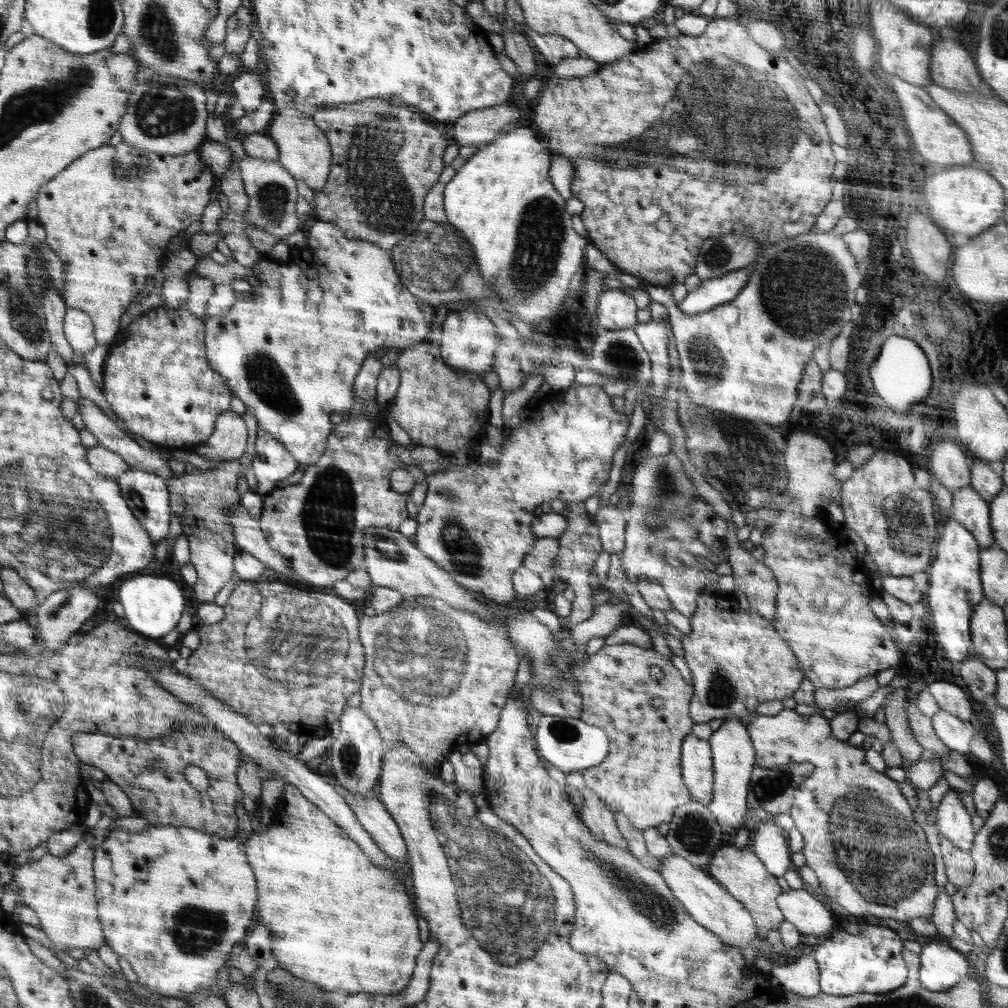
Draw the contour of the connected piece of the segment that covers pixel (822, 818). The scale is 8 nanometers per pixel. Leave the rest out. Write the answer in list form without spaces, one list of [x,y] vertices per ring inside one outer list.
[[[785,708],[774,716],[756,715],[747,721],[747,729],[755,750],[756,765],[787,767],[795,763],[812,763],[815,766],[810,776],[794,791],[789,814],[805,842],[801,850],[805,865],[815,873],[819,889],[829,896],[833,907],[854,916],[871,915],[908,924],[916,918],[931,917],[938,896],[934,854],[929,849],[925,830],[915,821],[899,782],[872,769],[864,757],[866,750],[861,746],[836,739],[826,712],[801,715],[794,709]]]

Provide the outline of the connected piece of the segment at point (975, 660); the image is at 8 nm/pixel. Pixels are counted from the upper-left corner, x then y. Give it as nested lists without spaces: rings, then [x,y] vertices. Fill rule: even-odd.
[[[971,653],[960,663],[960,674],[978,703],[984,703],[988,697],[995,695],[997,676],[994,670],[988,668],[975,654]]]

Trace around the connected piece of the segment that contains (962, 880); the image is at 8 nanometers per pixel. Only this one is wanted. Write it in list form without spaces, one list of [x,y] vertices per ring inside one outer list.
[[[945,836],[938,837],[948,883],[956,888],[968,887],[974,878],[975,864],[968,851],[954,846]]]

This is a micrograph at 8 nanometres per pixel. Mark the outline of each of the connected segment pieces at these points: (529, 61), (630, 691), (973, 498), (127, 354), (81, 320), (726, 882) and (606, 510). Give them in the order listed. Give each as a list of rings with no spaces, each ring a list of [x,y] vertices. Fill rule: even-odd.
[[[517,28],[512,32],[502,32],[502,36],[506,45],[504,52],[518,68],[517,72],[521,75],[534,78],[534,68],[536,68],[534,60],[535,52],[524,33]]]
[[[632,643],[604,645],[596,651],[596,653],[590,655],[583,665],[574,665],[571,668],[571,674],[573,674],[575,680],[579,682],[580,693],[582,693],[581,698],[583,705],[580,719],[586,724],[590,724],[590,726],[600,727],[606,732],[609,738],[609,753],[606,755],[606,758],[595,768],[585,768],[581,770],[585,785],[588,789],[593,790],[613,813],[622,814],[622,816],[626,817],[631,822],[631,825],[638,830],[643,831],[647,828],[657,827],[659,824],[662,824],[662,822],[669,823],[673,819],[676,808],[688,804],[693,800],[681,775],[681,746],[683,740],[691,734],[692,727],[695,725],[695,722],[689,715],[689,704],[693,696],[693,686],[684,681],[682,675],[680,675],[680,671],[672,665],[672,661],[670,661],[669,658],[660,655],[660,653],[653,648],[645,649]],[[652,666],[660,666],[664,677],[660,678],[660,680],[654,679],[650,673]],[[652,699],[660,699],[660,701],[664,702],[659,707],[655,707],[652,704]]]
[[[971,487],[953,492],[950,515],[964,528],[969,529],[981,550],[996,543],[990,526],[989,504]]]
[[[164,305],[152,307],[146,313],[139,313],[136,321],[118,331],[117,338],[109,344],[102,392],[111,410],[132,434],[137,434],[156,446],[191,450],[213,435],[218,415],[234,408],[234,397],[237,396],[225,383],[224,377],[208,366],[205,321],[192,316],[185,305],[180,308],[168,308]]]
[[[67,307],[63,322],[63,333],[74,353],[89,353],[96,345],[94,325],[87,312]]]
[[[723,844],[714,851],[706,872],[714,878],[734,899],[738,900],[754,918],[758,939],[767,939],[768,932],[777,930],[784,916],[777,906],[777,899],[783,894],[778,885],[777,877],[766,871],[764,863],[754,854],[750,845],[737,848],[734,844]]]
[[[600,507],[595,521],[599,527],[602,550],[610,554],[620,554],[625,546],[624,530],[627,525],[624,512],[618,507]]]

